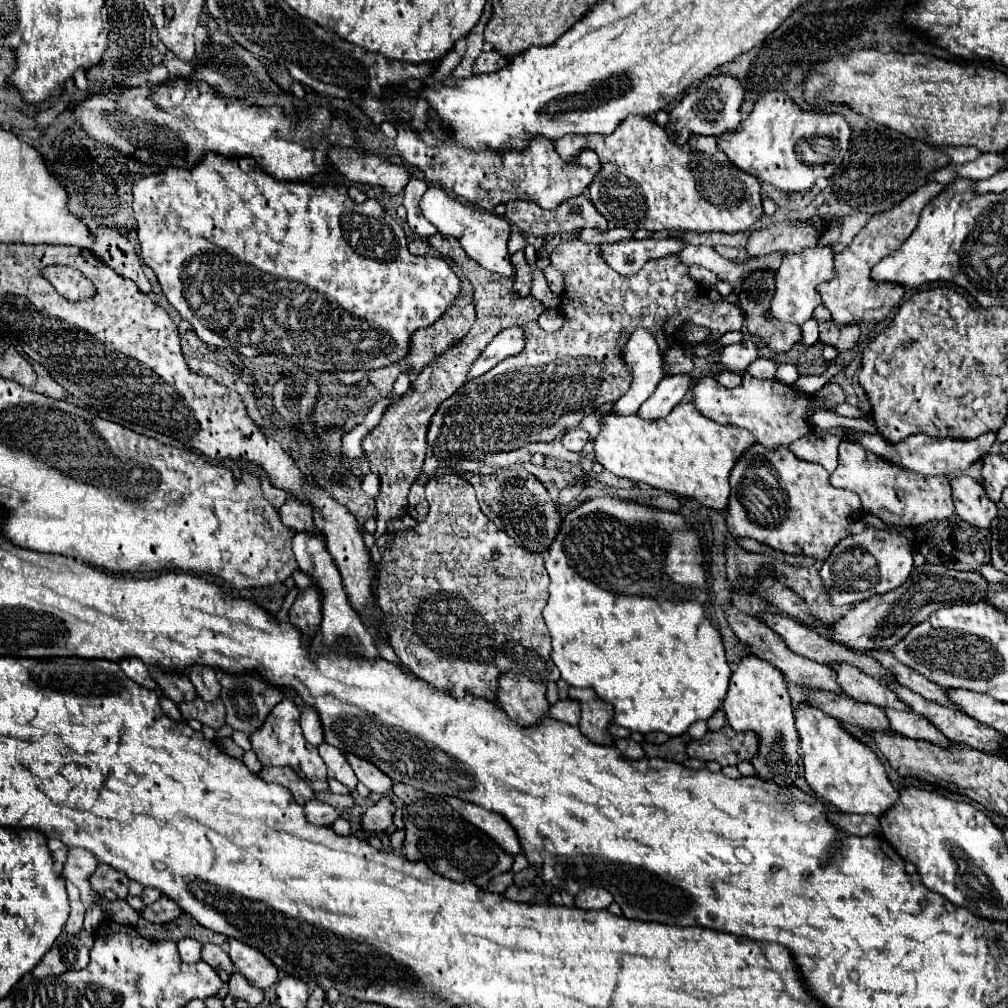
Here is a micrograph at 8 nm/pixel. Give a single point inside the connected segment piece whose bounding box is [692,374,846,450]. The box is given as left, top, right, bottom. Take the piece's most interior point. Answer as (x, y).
(776, 414)

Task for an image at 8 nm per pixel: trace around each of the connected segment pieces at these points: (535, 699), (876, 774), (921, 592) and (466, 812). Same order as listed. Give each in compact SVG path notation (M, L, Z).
M506 672L498 678L496 700L512 720L520 726L530 726L546 716L550 708L544 692L544 684L516 672Z
M800 706L796 712L796 728L800 734L804 778L818 798L836 806L840 812L872 814L878 818L900 798L898 788L890 784L878 756L854 736L844 732L838 720L814 710L812 706Z
M924 564L918 568L912 568L910 578L886 592L886 594L876 594L874 598L868 598L854 606L840 622L836 622L836 642L864 652L864 650L874 650L874 648L886 648L892 650L916 624L928 618L930 612L944 608L944 606L956 606L956 604L976 604L984 602L988 594L988 580L982 578L980 572L960 572L960 570L950 570L946 566L932 566Z
M450 800L450 804L452 804L452 808L456 808L460 812L460 816L464 820L474 824L482 832L486 832L506 854L510 854L510 856L520 854L520 842L518 842L518 836L514 834L514 828L500 814L488 812L482 806L474 806L474 804L462 802L462 800Z

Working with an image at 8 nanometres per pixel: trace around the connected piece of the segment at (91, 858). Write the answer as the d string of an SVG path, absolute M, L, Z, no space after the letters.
M72 848L68 854L68 862L64 864L62 876L70 880L80 890L80 900L86 906L92 906L98 900L98 894L90 886L90 876L98 868L98 858L84 850L84 848Z

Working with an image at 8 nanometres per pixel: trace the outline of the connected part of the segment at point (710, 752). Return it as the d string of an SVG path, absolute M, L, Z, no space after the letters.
M724 724L722 730L692 740L686 752L690 758L704 762L716 760L720 766L736 766L738 760L750 760L758 752L758 736L752 732L736 732Z

